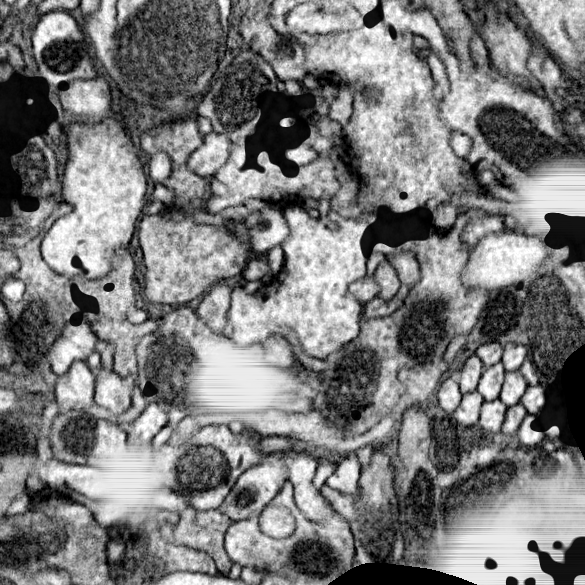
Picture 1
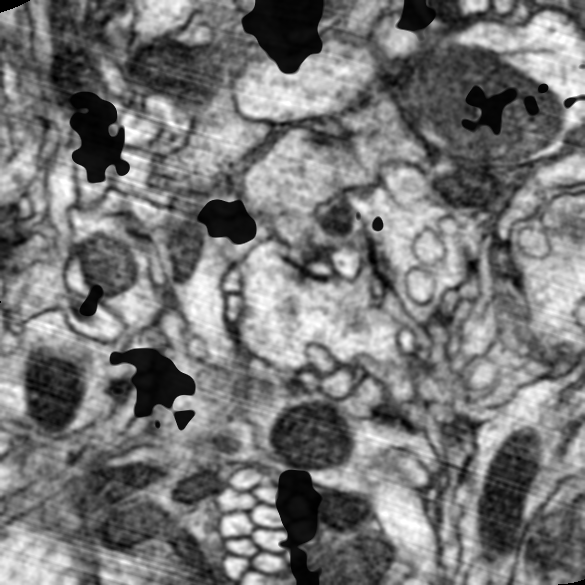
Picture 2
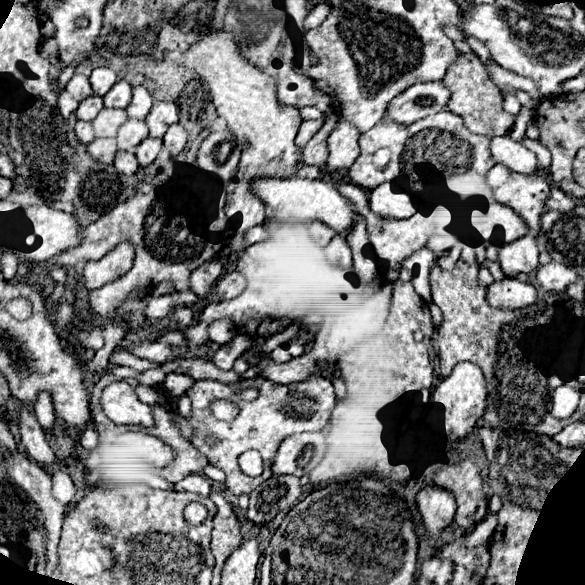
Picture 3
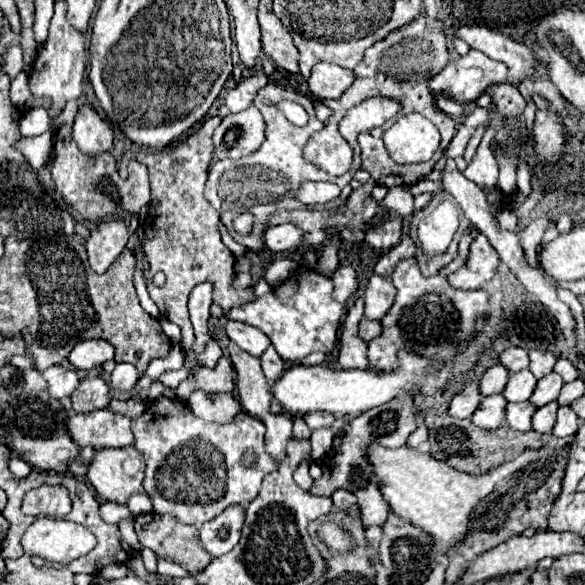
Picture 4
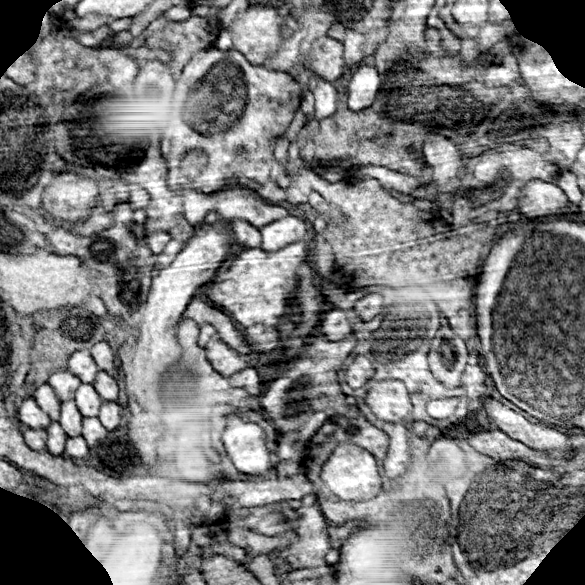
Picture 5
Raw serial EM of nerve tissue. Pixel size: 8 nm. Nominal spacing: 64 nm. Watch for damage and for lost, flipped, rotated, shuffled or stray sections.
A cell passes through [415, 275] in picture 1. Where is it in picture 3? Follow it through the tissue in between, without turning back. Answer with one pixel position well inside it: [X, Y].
[184, 315]

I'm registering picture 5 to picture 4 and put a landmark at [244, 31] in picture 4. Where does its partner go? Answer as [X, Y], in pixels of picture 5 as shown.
[520, 426]

